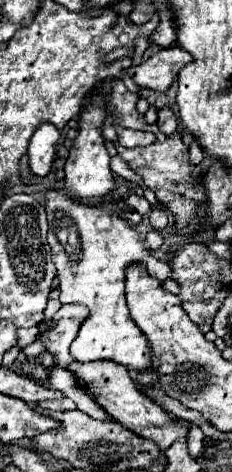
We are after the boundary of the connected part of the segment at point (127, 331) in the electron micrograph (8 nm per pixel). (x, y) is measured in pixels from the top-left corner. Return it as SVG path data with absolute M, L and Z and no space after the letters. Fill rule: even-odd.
M49 192L47 194L47 220L49 220L49 246L53 254L53 264L57 266L57 280L59 280L59 300L61 304L83 304L89 310L89 316L85 322L81 322L81 328L77 332L77 338L71 344L71 356L77 362L93 362L93 360L113 360L121 366L125 366L131 372L147 372L151 370L151 350L147 338L141 334L137 324L131 320L127 304L125 304L125 268L131 264L143 264L147 268L147 274L157 280L169 278L169 266L163 260L157 260L151 250L145 248L145 242L139 238L139 234L123 220L119 215L105 208L85 206L75 200L69 200L61 192Z

